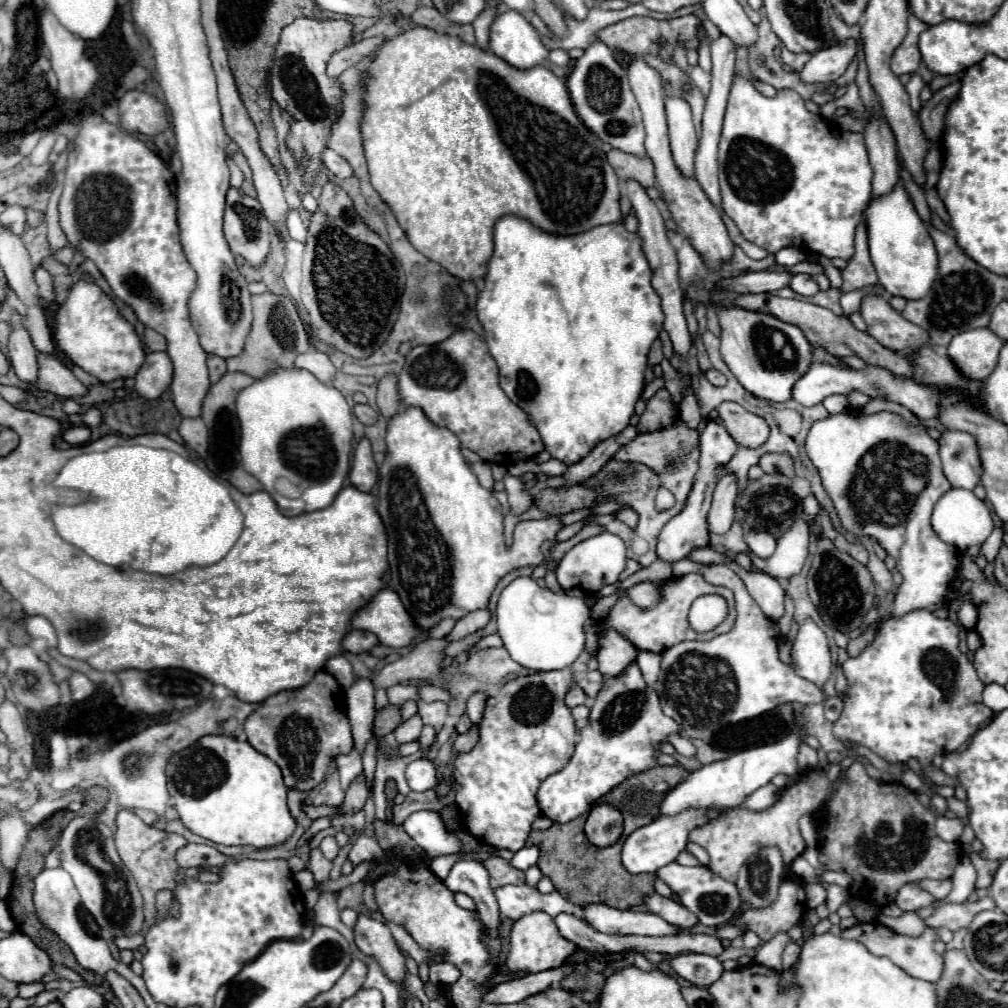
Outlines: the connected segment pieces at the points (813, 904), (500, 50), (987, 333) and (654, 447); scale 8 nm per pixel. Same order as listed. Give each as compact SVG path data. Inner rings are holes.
M807 884L805 894L807 894L807 906L809 908L817 908L819 904L825 902L825 896L827 896L823 884Z
M515 10L497 14L489 28L489 48L515 68L533 68L549 56L537 30Z
M975 328L959 332L951 340L947 354L963 376L971 380L985 380L997 366L1001 346L1003 340L995 332L989 328Z
M677 420L669 428L651 434L637 434L629 444L621 446L613 454L613 460L641 462L649 466L653 472L661 472L679 456L691 452L697 444L699 444L699 434L687 428L681 420Z

